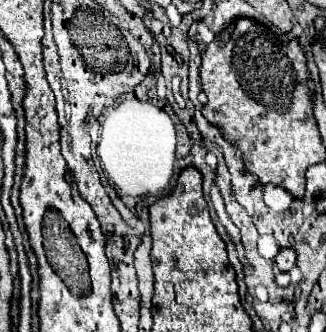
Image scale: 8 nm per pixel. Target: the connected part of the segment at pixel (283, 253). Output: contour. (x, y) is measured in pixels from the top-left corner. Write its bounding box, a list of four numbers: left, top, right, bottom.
[274,248,296,272]

